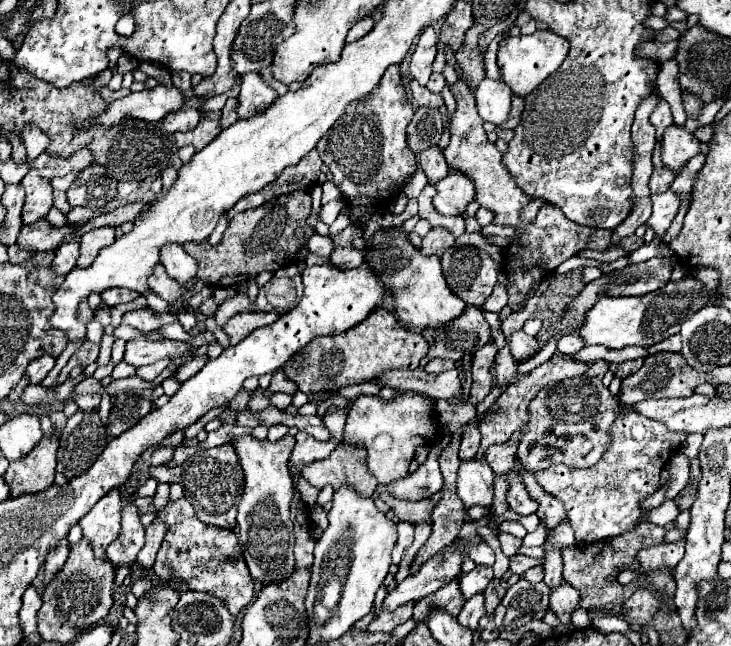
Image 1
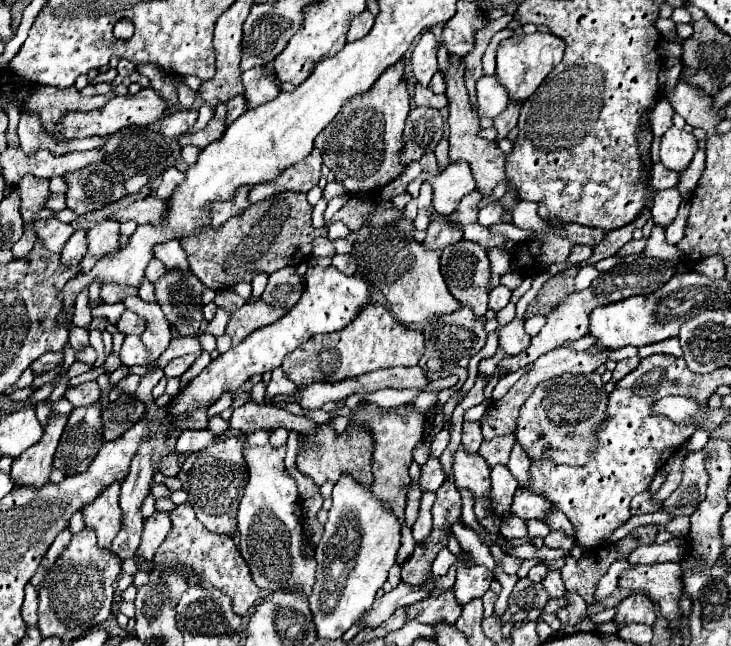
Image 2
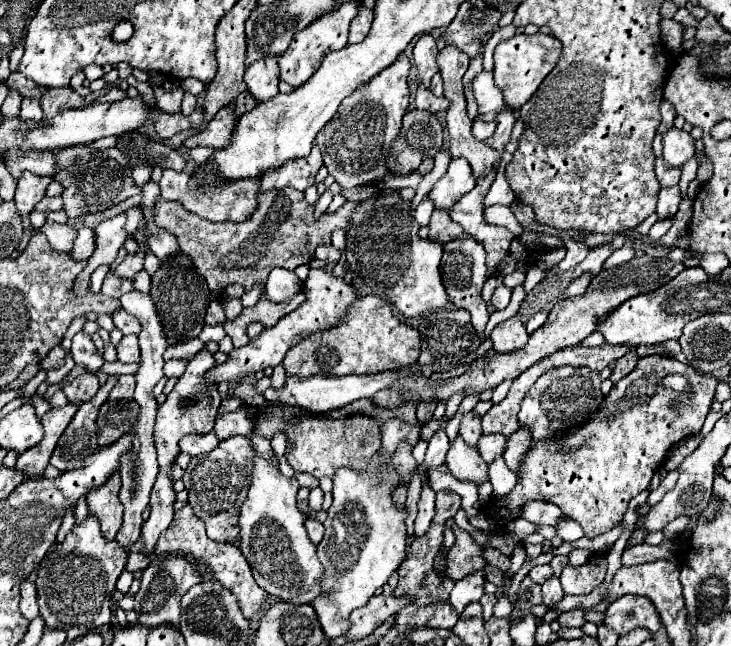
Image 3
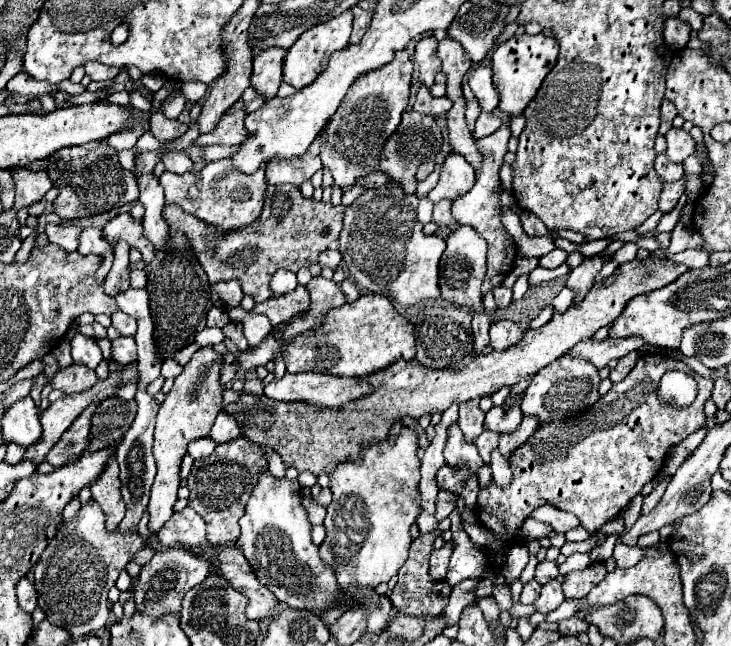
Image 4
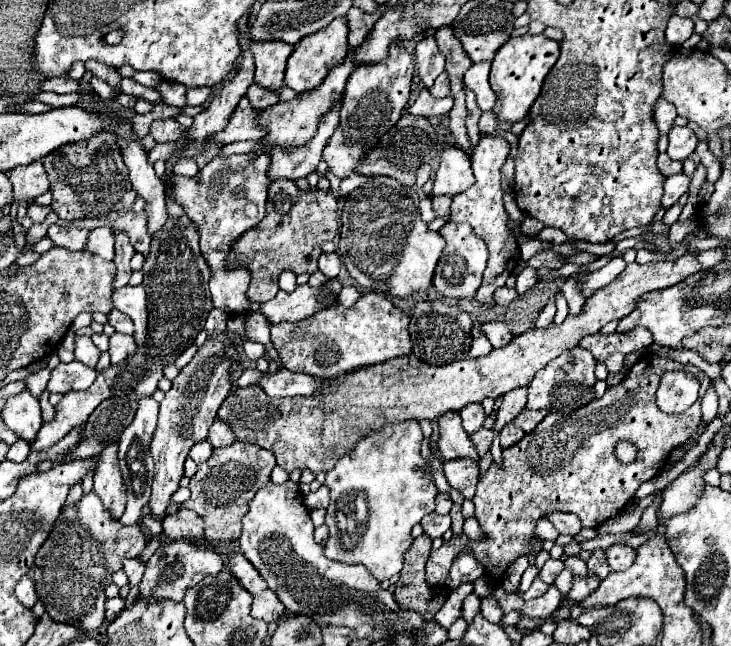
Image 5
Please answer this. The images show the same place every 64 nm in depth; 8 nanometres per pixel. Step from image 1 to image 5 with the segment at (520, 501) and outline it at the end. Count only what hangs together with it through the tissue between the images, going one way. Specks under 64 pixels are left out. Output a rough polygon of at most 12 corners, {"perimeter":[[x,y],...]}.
{"perimeter":[[550,512],[546,518],[560,534],[576,536],[582,524],[576,514]]}

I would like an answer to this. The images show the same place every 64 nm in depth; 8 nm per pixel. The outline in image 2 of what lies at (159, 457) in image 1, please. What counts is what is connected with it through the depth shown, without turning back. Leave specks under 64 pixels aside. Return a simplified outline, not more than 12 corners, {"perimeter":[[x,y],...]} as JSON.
{"perimeter":[[174,452],[158,462],[158,472],[178,476],[182,464]]}

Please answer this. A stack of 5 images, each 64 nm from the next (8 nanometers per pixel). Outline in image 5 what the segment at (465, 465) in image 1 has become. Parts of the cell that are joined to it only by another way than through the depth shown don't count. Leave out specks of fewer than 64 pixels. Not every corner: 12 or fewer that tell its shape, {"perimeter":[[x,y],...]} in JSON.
{"perimeter":[[458,412],[438,418],[438,450],[446,460],[478,460]]}

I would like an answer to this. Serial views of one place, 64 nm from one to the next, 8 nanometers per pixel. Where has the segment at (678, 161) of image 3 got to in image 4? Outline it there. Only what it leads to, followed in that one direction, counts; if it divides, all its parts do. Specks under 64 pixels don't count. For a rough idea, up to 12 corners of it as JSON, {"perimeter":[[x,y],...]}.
{"perimeter":[[682,128],[666,134],[668,158],[684,162],[696,152],[696,142]]}

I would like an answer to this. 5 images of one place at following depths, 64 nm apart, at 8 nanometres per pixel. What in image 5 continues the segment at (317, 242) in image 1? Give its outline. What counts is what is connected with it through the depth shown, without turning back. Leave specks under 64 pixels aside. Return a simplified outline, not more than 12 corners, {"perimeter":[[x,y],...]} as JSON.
{"perimeter":[[336,252],[322,254],[318,270],[326,278],[336,278],[340,258]]}

